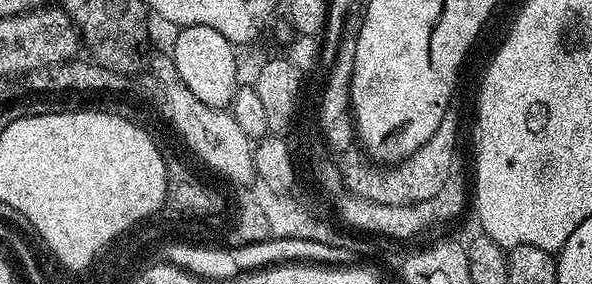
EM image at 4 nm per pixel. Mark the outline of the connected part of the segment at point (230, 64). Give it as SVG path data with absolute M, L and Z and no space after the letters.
M191 24L188 28L179 28L177 34L175 49L170 49L169 54L175 60L177 74L181 74L181 82L185 82L185 86L189 86L189 90L210 108L226 109L240 83L239 64L235 61L236 45L230 44L225 34L213 30L213 26Z

